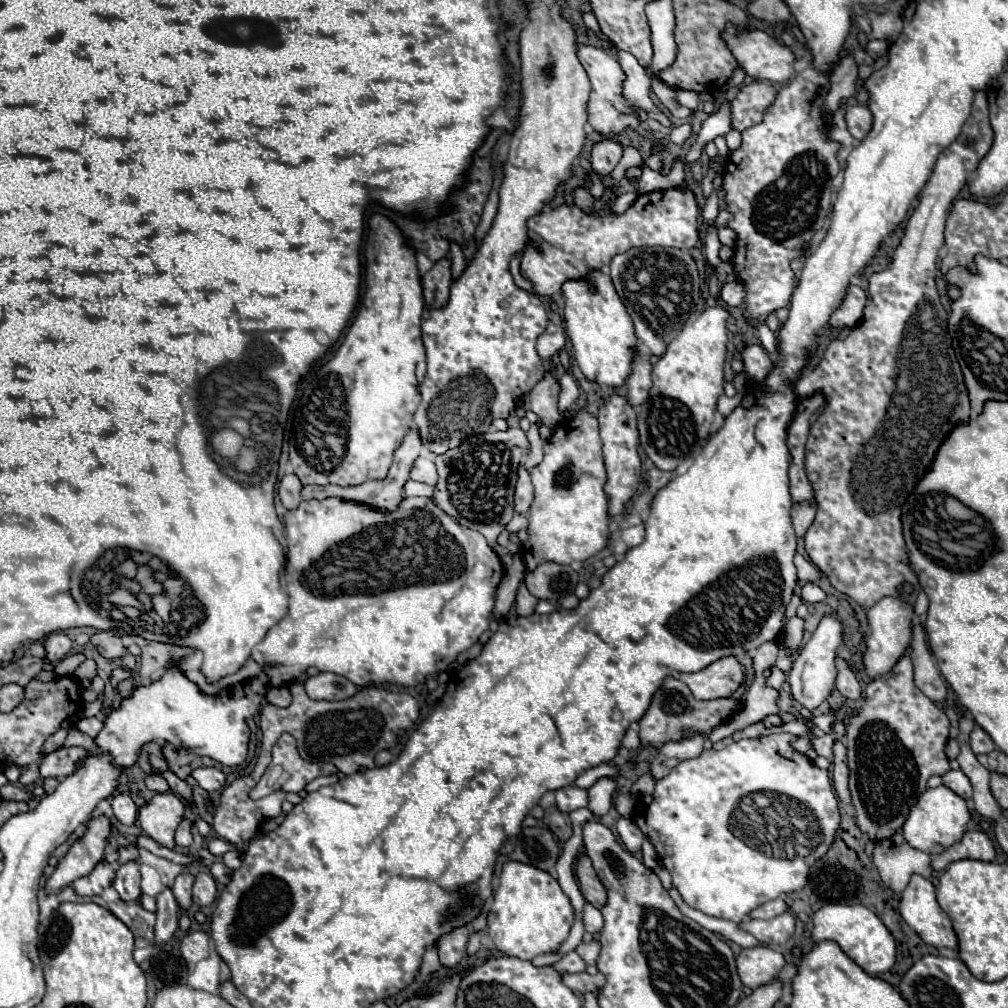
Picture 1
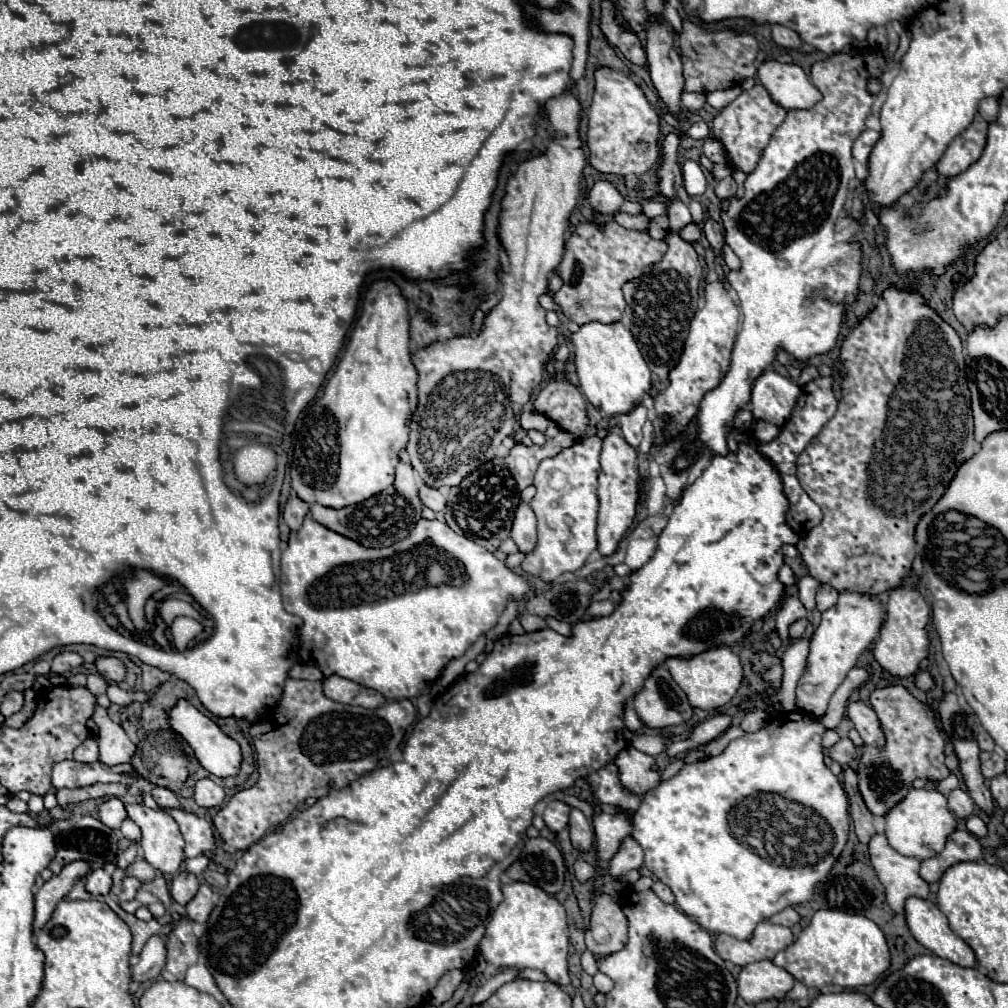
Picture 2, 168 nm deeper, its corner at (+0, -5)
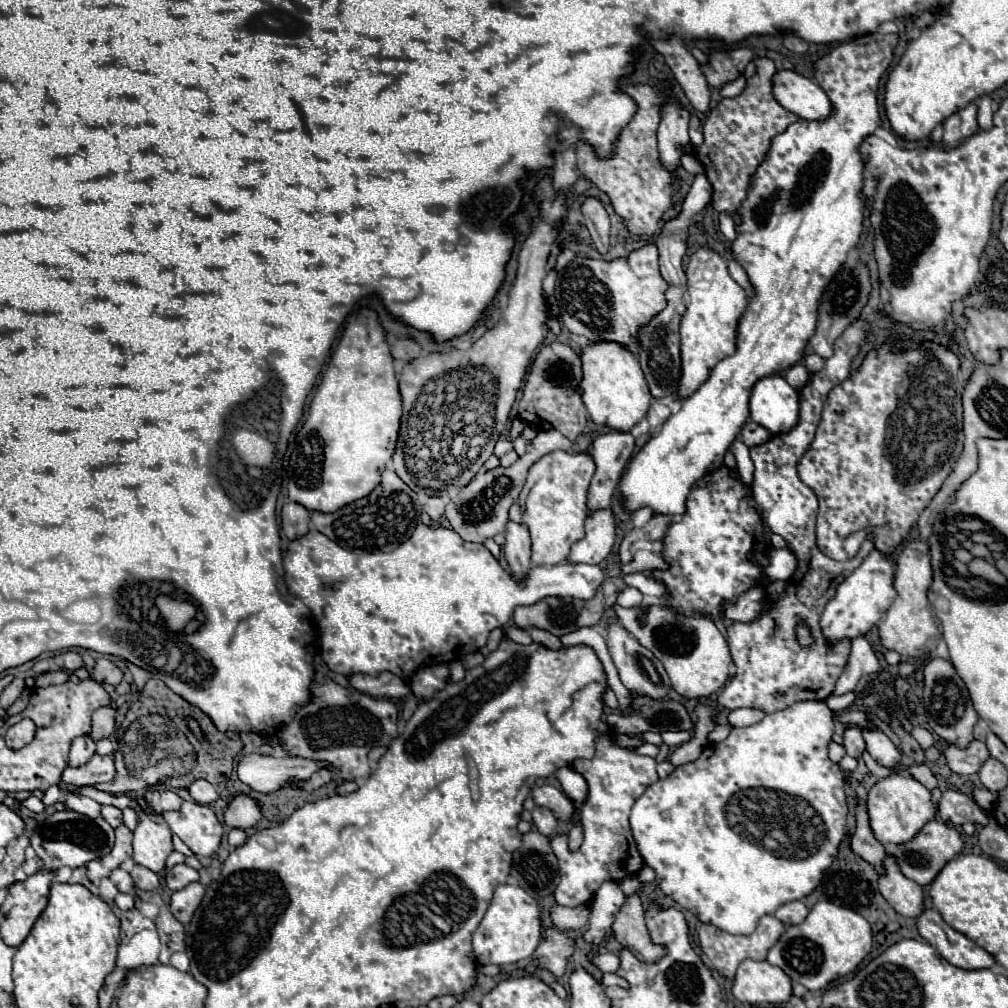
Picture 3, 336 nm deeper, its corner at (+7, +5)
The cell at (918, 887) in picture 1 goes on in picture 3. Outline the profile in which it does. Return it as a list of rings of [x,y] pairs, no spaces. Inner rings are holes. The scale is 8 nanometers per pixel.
[[[923,910],[923,914],[917,918],[919,934],[953,966],[963,970],[981,970],[981,968],[993,968],[995,958],[979,948],[973,940],[963,936],[961,932],[953,930],[937,910]]]

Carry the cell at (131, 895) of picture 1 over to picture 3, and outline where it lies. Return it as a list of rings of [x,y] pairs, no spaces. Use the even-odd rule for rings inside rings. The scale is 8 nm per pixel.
[[[117,868],[115,872],[111,872],[109,880],[117,886],[119,892],[131,892],[133,890],[133,880],[131,880],[131,874],[125,872],[123,868]]]

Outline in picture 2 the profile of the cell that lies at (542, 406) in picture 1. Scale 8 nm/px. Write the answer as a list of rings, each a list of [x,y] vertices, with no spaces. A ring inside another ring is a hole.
[[[530,410],[530,412],[526,412],[526,414],[520,416],[520,426],[524,430],[536,428],[536,430],[542,430],[544,432],[548,428],[548,424],[550,424],[550,418],[546,418],[546,414],[538,414],[534,410]]]

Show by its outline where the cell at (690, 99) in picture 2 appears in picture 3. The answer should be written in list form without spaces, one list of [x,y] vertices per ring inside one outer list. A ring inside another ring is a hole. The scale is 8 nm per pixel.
[[[651,40],[653,48],[663,54],[667,66],[671,68],[675,80],[681,84],[685,96],[699,112],[709,112],[711,102],[711,90],[709,84],[701,72],[699,62],[691,56],[691,52],[677,40]]]

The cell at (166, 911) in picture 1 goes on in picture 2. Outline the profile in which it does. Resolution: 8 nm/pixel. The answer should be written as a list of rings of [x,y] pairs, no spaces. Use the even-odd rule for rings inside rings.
[[[154,934],[154,936],[146,942],[144,950],[140,952],[138,964],[132,968],[132,974],[134,974],[134,978],[136,978],[138,982],[156,978],[156,976],[162,972],[162,968],[164,968],[164,964],[166,964],[166,950],[162,950],[162,938],[164,938],[164,936]]]

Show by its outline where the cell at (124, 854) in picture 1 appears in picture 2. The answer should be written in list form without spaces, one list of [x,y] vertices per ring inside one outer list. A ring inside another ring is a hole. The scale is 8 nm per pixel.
[[[138,858],[138,860],[134,860],[134,862],[126,868],[126,874],[128,874],[128,876],[136,876],[140,882],[148,882],[148,880],[154,878],[154,868],[152,868],[146,860]]]

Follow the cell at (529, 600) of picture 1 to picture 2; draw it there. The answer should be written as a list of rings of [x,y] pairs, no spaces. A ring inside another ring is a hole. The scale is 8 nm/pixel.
[[[520,614],[518,618],[520,618],[520,622],[522,622],[522,626],[524,626],[526,632],[534,632],[534,630],[546,628],[546,622],[542,618],[534,616],[534,614]]]

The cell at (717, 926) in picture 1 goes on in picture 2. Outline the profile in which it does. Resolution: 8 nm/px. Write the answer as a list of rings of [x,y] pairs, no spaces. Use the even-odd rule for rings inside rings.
[[[818,910],[810,926],[800,932],[796,942],[778,952],[772,962],[788,970],[806,986],[822,990],[826,986],[858,988],[872,984],[890,966],[890,950],[882,930],[862,914],[848,914],[840,910]]]

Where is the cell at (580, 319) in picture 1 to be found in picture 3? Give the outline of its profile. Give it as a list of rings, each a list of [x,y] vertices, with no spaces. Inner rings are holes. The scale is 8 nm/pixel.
[[[597,342],[583,348],[583,402],[595,424],[617,432],[631,432],[649,410],[649,388],[633,352],[615,342]]]

